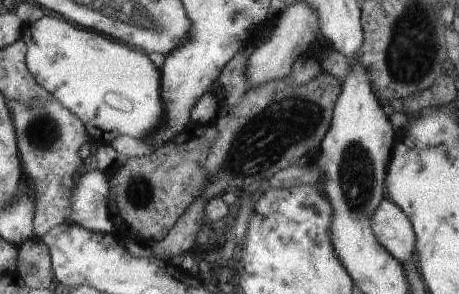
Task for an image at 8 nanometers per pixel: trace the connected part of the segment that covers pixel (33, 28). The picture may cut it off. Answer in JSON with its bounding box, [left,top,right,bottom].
[22,16,161,144]

